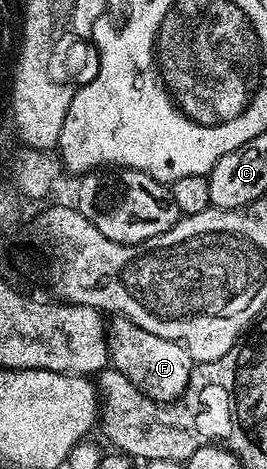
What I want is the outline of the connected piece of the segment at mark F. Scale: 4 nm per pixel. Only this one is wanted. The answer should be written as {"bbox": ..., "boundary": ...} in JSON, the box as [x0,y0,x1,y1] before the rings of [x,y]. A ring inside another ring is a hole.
{"bbox":[106,315,195,401],"boundary":[[[111,315],[106,329],[106,346],[109,363],[141,385],[151,399],[172,401],[184,394],[195,361],[190,359],[188,350],[184,350],[182,344],[168,342],[168,338],[160,338],[156,334],[148,334],[148,330],[136,326],[136,322],[127,316]]]}

